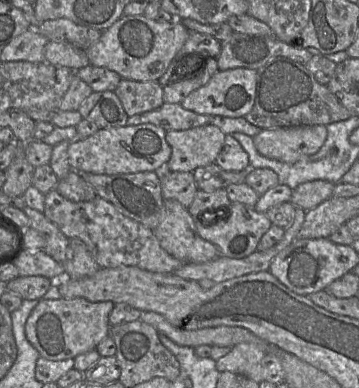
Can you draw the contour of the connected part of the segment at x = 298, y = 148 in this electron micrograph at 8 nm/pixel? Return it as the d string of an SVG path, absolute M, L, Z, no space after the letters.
M326 125L262 129L253 137L257 151L268 158L294 163L319 151L327 137Z

